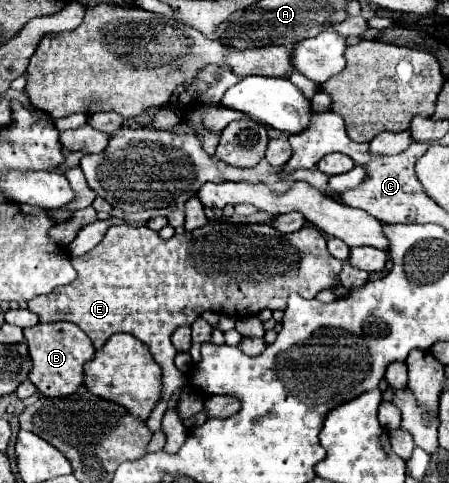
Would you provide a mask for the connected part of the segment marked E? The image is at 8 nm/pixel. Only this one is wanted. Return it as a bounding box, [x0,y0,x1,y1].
[27,223,345,431]

